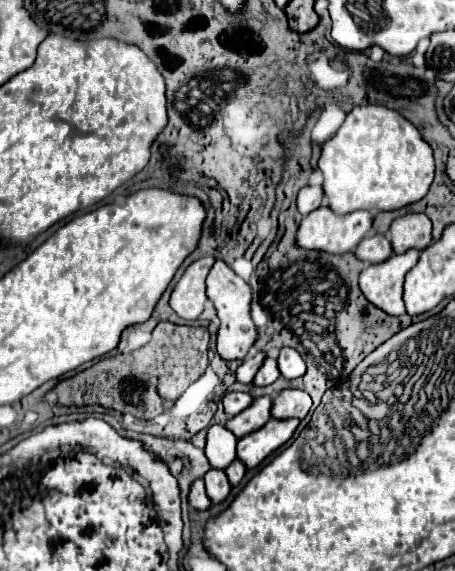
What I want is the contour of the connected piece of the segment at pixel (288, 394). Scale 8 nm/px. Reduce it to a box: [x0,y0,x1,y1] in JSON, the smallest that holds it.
[271,390,311,420]

